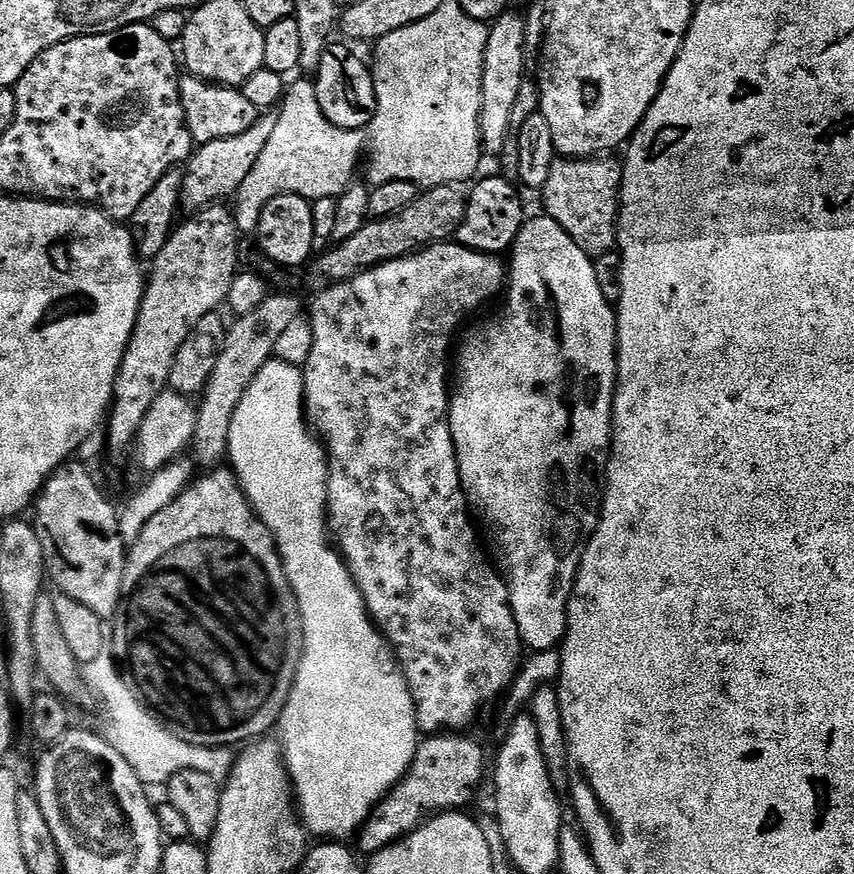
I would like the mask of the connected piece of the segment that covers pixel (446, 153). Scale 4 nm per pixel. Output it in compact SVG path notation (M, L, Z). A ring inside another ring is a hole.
M445 2L430 18L402 26L402 30L394 30L394 34L375 41L380 72L378 68L378 111L370 128L373 185L401 180L424 190L460 186L479 170L484 59L489 31L485 21L470 18L459 2Z

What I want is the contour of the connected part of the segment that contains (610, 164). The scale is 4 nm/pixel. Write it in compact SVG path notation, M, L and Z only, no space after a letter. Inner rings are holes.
M557 158L552 164L550 178L546 182L546 186L542 190L544 196L543 211L551 216L554 222L558 222L558 226L562 226L562 230L566 230L570 234L570 238L574 238L574 242L578 242L578 246L583 252L588 253L589 256L595 258L601 252L611 252L618 244L618 225L620 222L620 209L622 207L620 202L620 187L624 184L624 166L623 163L616 158Z

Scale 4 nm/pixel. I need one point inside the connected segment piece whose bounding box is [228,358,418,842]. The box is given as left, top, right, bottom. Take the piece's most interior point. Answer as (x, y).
(350, 733)

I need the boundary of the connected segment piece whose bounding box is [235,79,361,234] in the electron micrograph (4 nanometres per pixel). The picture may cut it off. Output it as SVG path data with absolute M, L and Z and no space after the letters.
M311 79L308 80L296 80L291 81L290 87L284 93L284 99L282 101L282 105L278 110L278 117L276 119L276 126L274 128L274 134L270 134L270 142L266 142L266 150L262 150L258 154L258 162L254 162L254 170L250 170L250 174L246 174L246 182L242 182L242 186L240 187L240 191L238 193L238 197L236 202L239 204L238 210L236 209L235 218L236 223L239 224L241 233L248 234L248 232L255 233L257 229L260 227L260 219L262 218L262 210L266 210L266 206L270 202L274 202L274 198L278 198L279 196L301 196L303 200L307 200L309 202L315 202L321 200L322 198L330 198L331 196L335 196L337 198L343 196L344 191L347 188L352 187L354 181L357 179L356 176L356 167L360 164L360 136L361 133L356 130L349 130L347 128L334 128L331 126L323 126L324 128L320 128L320 124L322 125L322 117L320 114L320 107L318 106L318 98L316 97L316 86L315 83Z

